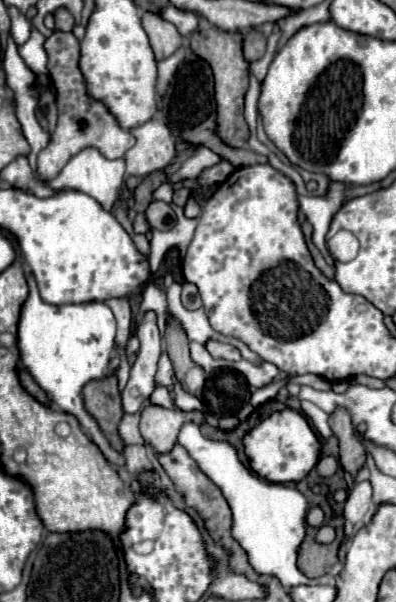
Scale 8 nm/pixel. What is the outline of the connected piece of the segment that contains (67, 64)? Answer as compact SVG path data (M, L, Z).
M55 31L51 37L45 39L45 51L49 55L47 69L49 69L51 81L55 85L55 93L57 93L59 121L49 139L49 145L39 153L39 159L37 159L39 177L41 179L55 177L65 167L65 163L85 147L97 147L101 151L101 155L105 155L107 159L123 157L125 151L135 145L135 137L117 125L117 121L113 119L113 115L107 111L107 107L103 103L87 99L83 75L77 67L77 63L79 63L77 37L73 33Z

